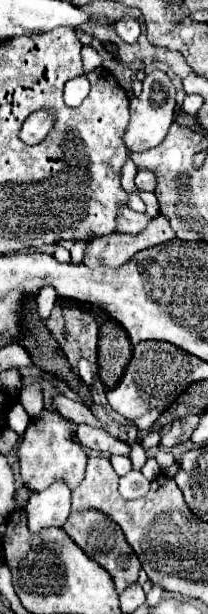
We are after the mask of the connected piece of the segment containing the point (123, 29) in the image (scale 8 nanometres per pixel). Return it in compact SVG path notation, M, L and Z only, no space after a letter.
M122 16L116 22L110 22L110 26L114 28L114 32L128 44L136 44L138 36L140 36L140 22L132 16Z

